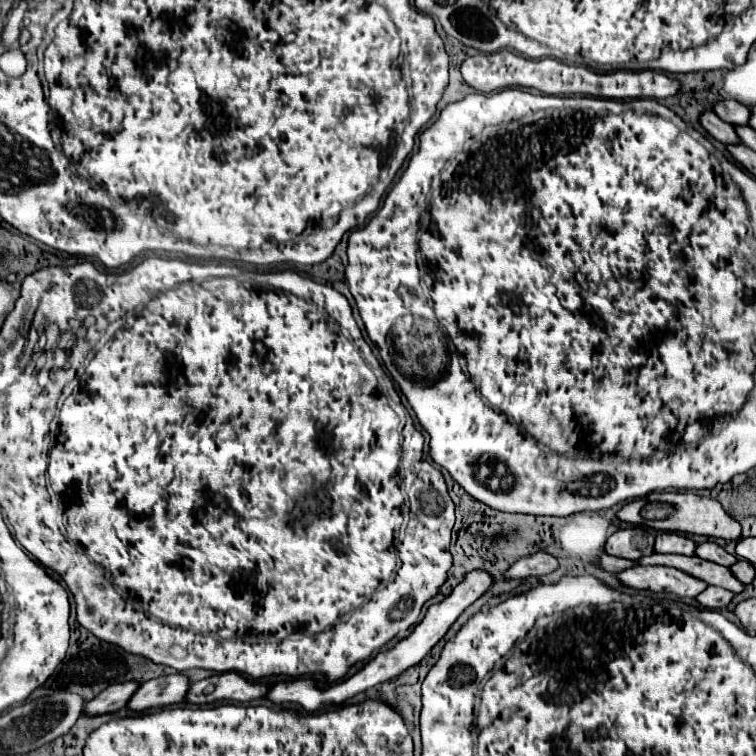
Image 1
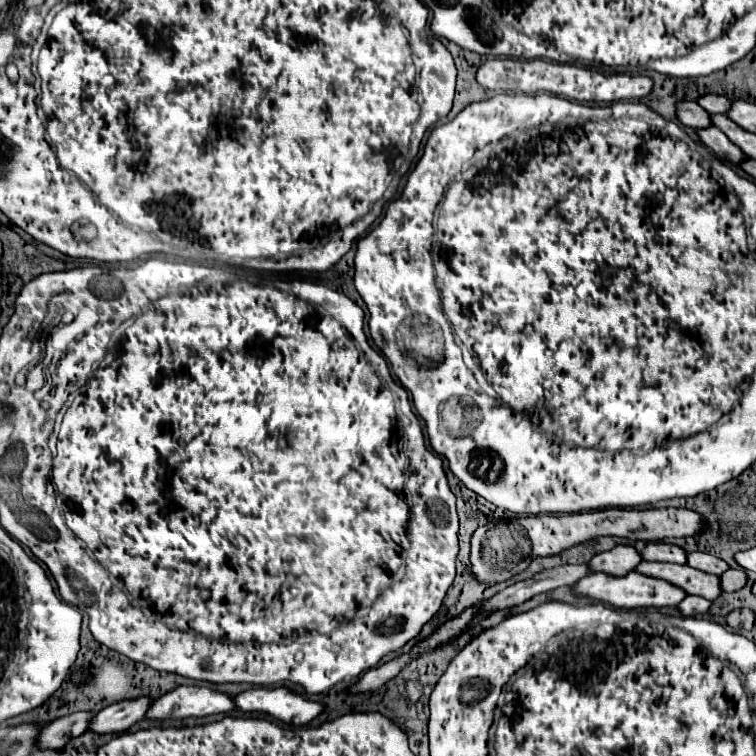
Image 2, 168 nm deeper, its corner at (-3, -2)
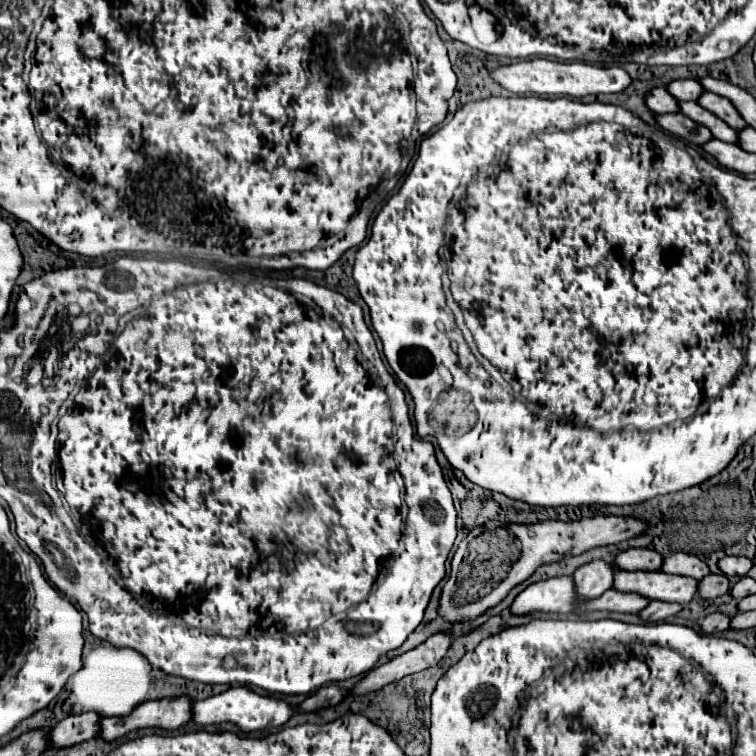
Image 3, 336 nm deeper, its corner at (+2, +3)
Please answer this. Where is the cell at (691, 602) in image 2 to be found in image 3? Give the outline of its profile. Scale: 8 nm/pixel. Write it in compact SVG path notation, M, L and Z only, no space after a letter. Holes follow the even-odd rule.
M650 602L646 608L642 608L638 612L638 618L644 624L654 624L654 622L662 622L674 614L678 614L682 610L680 604L668 604L668 602Z

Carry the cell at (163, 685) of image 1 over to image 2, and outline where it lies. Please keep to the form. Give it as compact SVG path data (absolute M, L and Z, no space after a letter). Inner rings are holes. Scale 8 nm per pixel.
M137 697L109 705L91 719L89 729L95 733L123 733L137 721L145 719L147 707L151 707L151 703L151 697Z

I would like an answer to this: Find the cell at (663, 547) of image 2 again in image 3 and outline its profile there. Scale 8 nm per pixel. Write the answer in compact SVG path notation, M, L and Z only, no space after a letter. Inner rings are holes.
M630 548L626 552L620 552L612 562L616 570L658 570L662 556L654 550Z

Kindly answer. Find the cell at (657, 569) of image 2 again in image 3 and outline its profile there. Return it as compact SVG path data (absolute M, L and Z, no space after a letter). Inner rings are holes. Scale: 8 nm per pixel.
M618 570L614 574L612 588L618 592L626 592L626 594L642 594L642 596L646 596L646 600L688 604L696 596L698 580L664 574L658 570L652 570L652 572Z

